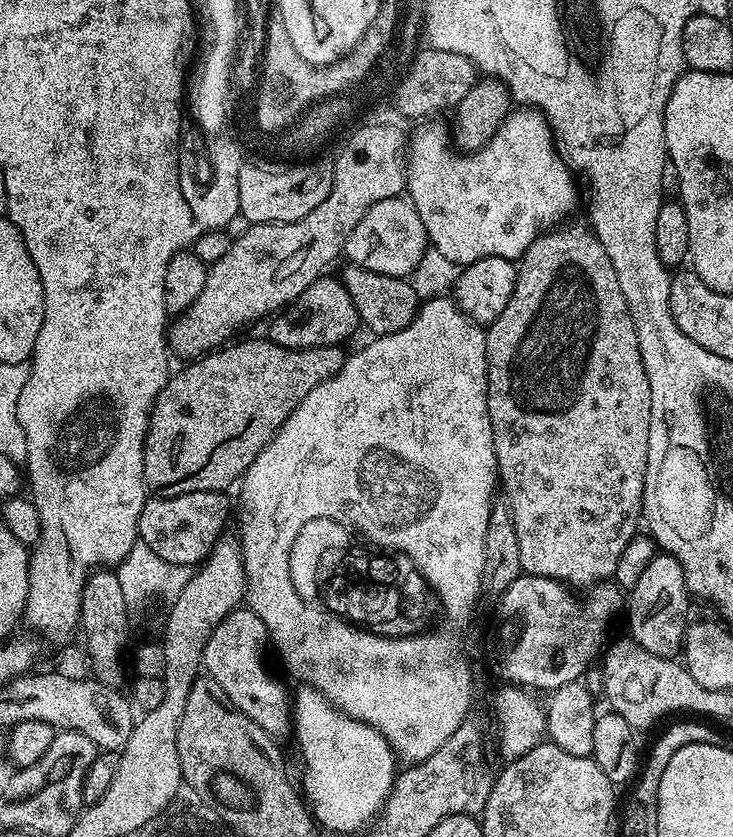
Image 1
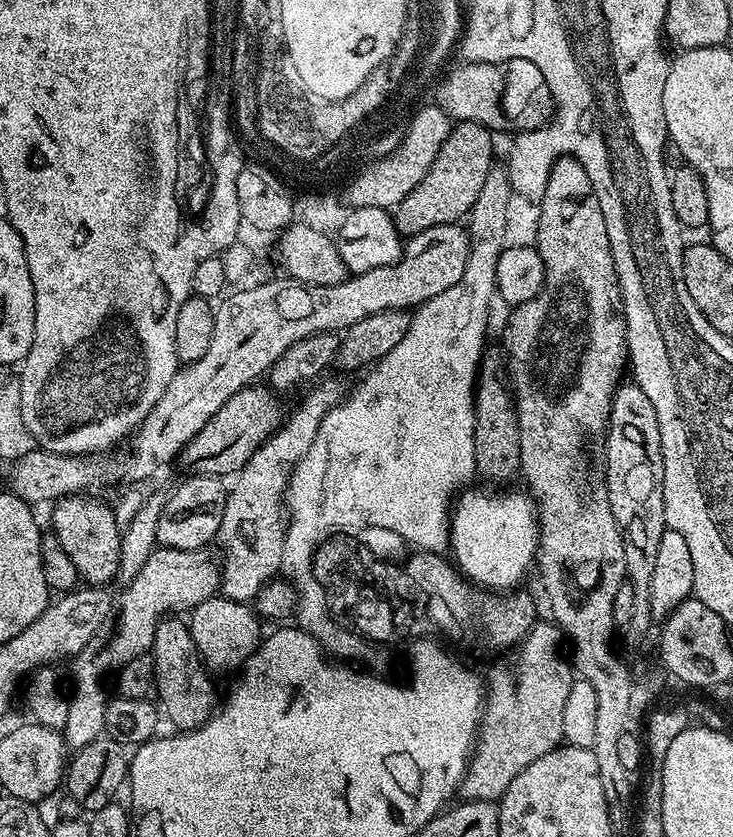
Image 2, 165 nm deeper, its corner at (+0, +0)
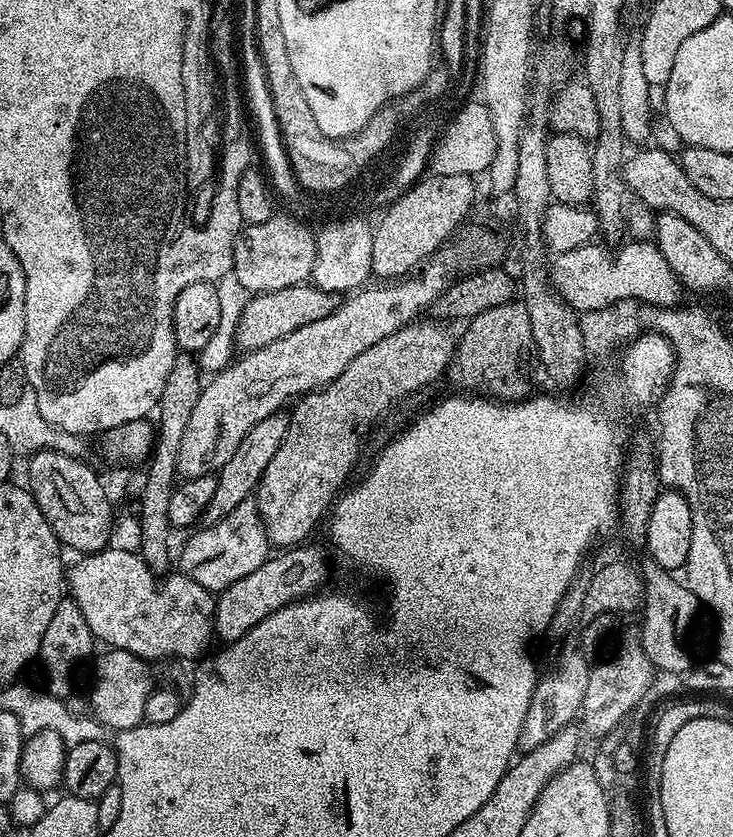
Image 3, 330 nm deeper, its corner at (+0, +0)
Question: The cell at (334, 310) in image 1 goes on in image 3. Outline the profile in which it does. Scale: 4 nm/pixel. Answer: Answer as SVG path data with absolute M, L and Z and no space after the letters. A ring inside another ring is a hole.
M281 410L270 418L262 418L262 422L258 422L258 426L254 426L254 430L250 430L250 434L242 438L242 443L238 450L234 450L230 462L226 462L226 466L222 466L220 471L215 473L214 495L207 503L202 517L205 525L217 524L222 518L226 518L226 514L230 514L230 510L234 510L234 506L238 506L255 493L262 474L266 474L266 466L270 466L270 458L278 454L278 446L282 446L282 438L286 438L288 417L289 413Z

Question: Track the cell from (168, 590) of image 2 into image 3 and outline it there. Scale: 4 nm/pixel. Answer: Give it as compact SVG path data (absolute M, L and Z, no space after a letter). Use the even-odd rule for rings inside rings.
M252 498L234 506L234 510L230 510L230 514L226 514L226 518L222 518L217 524L197 527L192 534L180 552L179 571L211 592L219 592L226 586L233 585L262 566L262 562L270 557L268 535L255 499Z

